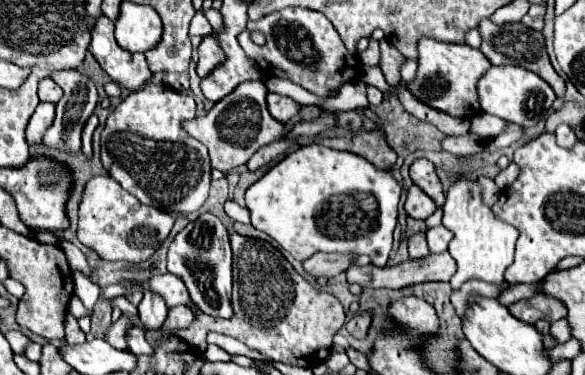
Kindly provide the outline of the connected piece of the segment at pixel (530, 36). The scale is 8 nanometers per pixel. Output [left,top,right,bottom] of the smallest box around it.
[478,18,566,96]

